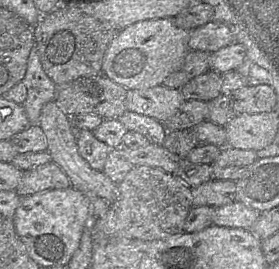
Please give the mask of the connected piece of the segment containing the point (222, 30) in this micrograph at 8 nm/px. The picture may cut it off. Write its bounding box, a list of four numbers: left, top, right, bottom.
[189,20,234,53]

